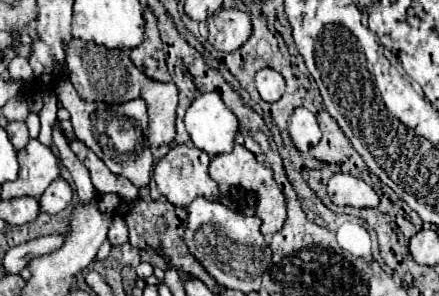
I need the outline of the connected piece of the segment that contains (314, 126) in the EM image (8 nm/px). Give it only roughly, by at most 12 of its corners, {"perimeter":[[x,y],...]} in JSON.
{"perimeter":[[296,107],[290,137],[300,151],[320,141],[316,115]]}

